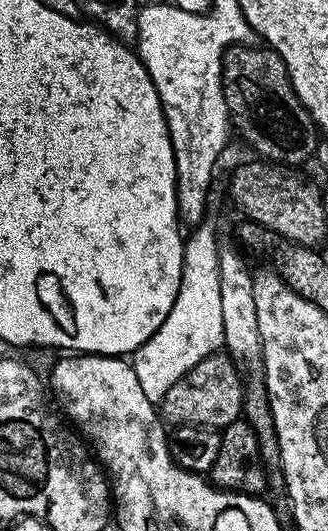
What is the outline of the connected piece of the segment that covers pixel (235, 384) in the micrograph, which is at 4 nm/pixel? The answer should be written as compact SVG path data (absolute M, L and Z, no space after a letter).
M224 351L213 353L203 359L159 403L159 413L170 426L203 425L210 429L222 430L242 416L245 407L245 386L243 374Z

